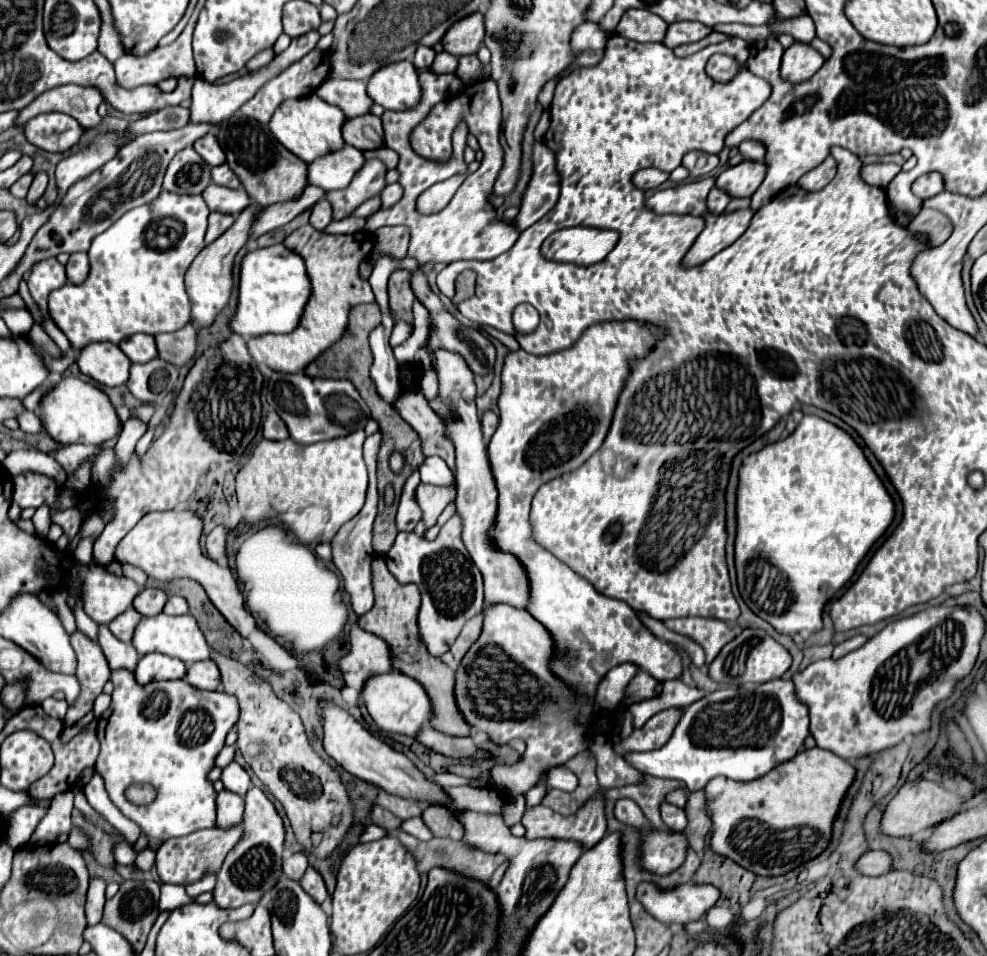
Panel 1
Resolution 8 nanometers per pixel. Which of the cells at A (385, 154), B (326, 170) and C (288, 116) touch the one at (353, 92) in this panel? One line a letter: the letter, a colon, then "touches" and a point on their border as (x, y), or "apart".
A: apart
B: apart
C: touches (330, 104)

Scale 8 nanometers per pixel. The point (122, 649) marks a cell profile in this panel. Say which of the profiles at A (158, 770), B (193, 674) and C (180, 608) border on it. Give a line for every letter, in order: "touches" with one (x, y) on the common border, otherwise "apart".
A: touches (123, 668)
B: apart
C: apart

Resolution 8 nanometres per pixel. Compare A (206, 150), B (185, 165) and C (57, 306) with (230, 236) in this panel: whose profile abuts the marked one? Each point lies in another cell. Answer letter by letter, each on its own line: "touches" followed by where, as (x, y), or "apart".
A: apart
B: apart
C: touches (185, 286)

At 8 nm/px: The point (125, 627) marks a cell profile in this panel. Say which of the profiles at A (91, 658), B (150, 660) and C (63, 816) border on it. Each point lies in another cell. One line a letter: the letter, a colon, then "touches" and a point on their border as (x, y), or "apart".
A: apart
B: apart
C: apart

